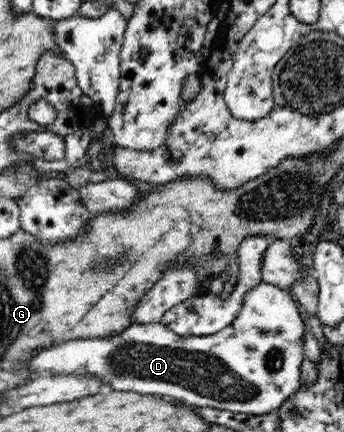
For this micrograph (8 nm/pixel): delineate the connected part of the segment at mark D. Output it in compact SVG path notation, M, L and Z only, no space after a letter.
M258 282L254 288L246 290L244 294L244 302L242 302L242 308L238 312L238 316L222 330L210 334L208 336L182 336L176 334L173 330L170 330L167 326L160 323L150 324L133 324L128 326L122 331L122 334L112 334L112 336L106 336L106 338L78 338L78 340L70 340L70 342L62 342L58 346L52 346L52 348L46 348L42 352L38 352L36 356L32 356L28 360L28 368L34 372L34 374L40 374L40 376L48 377L60 377L62 375L72 374L84 374L84 372L90 372L94 376L98 376L102 380L102 384L108 384L112 386L114 390L122 390L122 392L138 392L138 394L158 394L158 396L172 396L172 398L178 398L178 400L184 400L188 402L192 407L208 407L215 408L231 413L244 413L254 416L260 416L263 414L270 414L275 412L277 408L286 401L300 386L301 382L301 364L302 360L306 357L302 350L302 336L304 336L304 330L306 329L306 316L304 315L302 308L292 298L289 290L278 288L267 282Z

